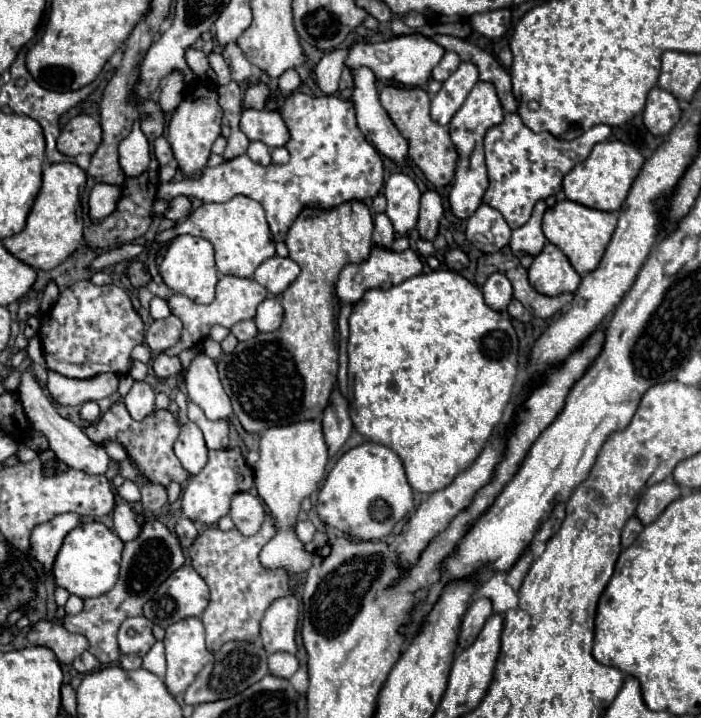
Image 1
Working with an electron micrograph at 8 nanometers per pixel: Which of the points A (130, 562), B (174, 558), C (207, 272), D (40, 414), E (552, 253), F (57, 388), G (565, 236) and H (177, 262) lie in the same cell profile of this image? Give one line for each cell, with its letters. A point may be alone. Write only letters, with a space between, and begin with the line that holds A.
A B
C H
D
E
F
G

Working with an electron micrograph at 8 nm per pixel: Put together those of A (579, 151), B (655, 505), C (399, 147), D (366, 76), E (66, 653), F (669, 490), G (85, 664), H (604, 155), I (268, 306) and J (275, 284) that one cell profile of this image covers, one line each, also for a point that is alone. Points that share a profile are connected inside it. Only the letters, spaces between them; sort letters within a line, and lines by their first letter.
A
B F
C D
E
G
H
I
J

